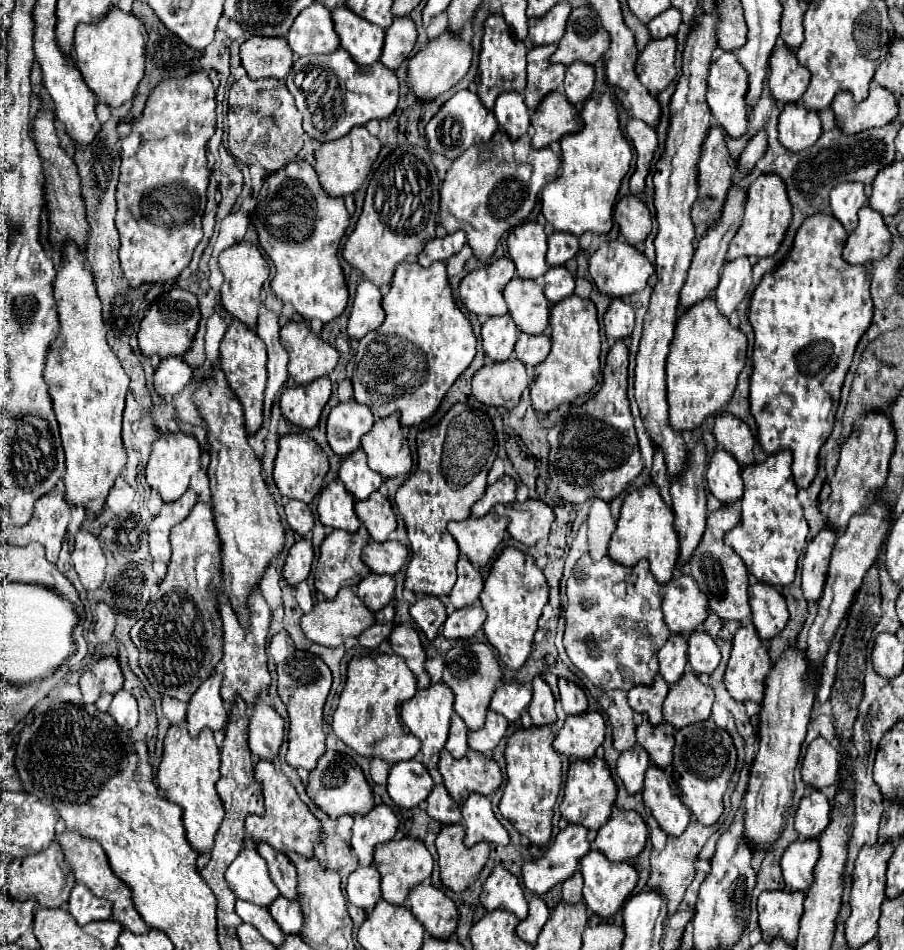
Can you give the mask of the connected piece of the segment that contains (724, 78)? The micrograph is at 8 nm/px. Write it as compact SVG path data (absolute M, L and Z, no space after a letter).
M723 53L709 71L709 89L707 89L707 103L711 109L711 115L717 119L717 123L725 129L725 133L731 139L739 139L747 133L747 71L739 65L737 57L733 53Z

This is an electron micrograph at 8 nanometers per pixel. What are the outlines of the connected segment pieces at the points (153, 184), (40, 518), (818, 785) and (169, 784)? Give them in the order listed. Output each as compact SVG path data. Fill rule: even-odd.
M195 71L191 77L183 77L183 81L161 81L155 85L151 95L147 97L145 109L141 113L141 119L133 123L133 129L127 137L121 139L121 175L119 175L119 185L117 185L117 217L115 225L121 235L121 249L119 249L119 259L121 259L121 269L125 279L131 283L131 287L139 287L145 283L167 283L169 279L177 279L179 273L189 265L191 255L199 241L203 239L203 229L201 229L201 217L205 211L205 201L207 201L207 183L209 183L209 167L207 167L207 155L205 147L209 137L215 133L215 87L205 71Z
M53 489L35 503L33 517L27 525L19 529L5 529L3 537L11 545L27 545L31 541L37 541L45 547L47 561L57 563L69 519L71 511L65 495L59 489Z
M813 739L803 757L801 775L813 789L825 789L837 783L839 775L839 751L825 739Z
M185 721L169 729L165 737L163 759L157 769L159 787L165 791L165 797L171 803L181 805L183 821L187 827L187 841L197 853L211 853L215 843L215 833L223 821L223 803L215 791L215 783L219 779L219 749L215 745L213 733L203 731L197 739L191 739L187 733Z

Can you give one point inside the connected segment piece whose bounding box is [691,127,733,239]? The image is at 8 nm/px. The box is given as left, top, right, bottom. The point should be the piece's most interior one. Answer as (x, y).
(714, 169)

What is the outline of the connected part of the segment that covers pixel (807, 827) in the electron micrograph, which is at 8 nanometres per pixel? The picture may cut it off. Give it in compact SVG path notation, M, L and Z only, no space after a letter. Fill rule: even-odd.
M821 791L807 793L795 813L795 829L801 837L817 839L819 833L827 827L831 805Z

